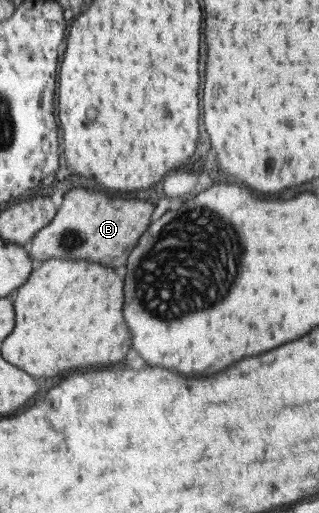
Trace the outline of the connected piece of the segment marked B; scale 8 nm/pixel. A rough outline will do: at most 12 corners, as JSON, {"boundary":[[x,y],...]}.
{"boundary":[[72,189],[31,239],[56,257],[120,267],[150,225],[148,201]]}

